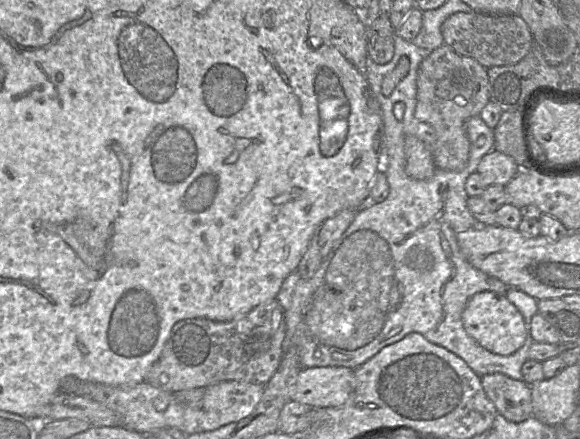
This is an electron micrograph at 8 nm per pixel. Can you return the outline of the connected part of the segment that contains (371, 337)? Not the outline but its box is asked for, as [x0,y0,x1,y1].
[283,34,533,380]

